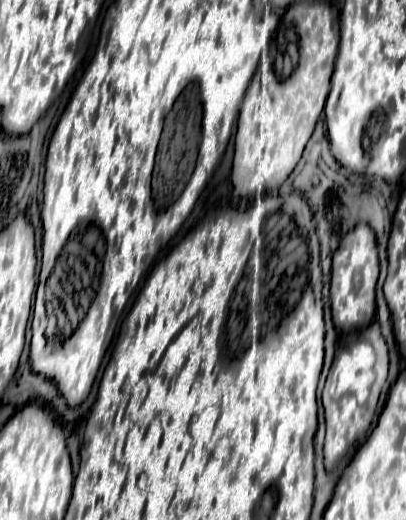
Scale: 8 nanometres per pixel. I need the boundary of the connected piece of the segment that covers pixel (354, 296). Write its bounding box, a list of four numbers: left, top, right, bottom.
[332,224,380,332]

